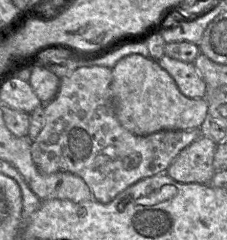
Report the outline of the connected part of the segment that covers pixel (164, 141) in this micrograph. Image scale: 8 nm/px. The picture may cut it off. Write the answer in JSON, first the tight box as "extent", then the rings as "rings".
{"extent":[31,66,203,204],"rings":[[[103,66],[79,67],[61,79],[56,96],[44,104],[45,125],[31,142],[31,156],[38,170],[44,174],[69,172],[79,176],[92,192],[94,200],[107,204],[118,194],[140,180],[166,171],[178,154],[203,136],[203,128],[160,131],[137,136],[119,123],[111,99],[112,69]]]}

